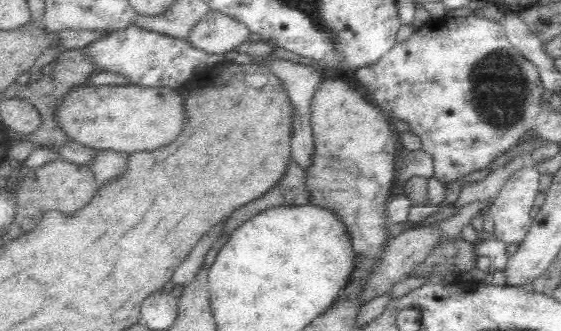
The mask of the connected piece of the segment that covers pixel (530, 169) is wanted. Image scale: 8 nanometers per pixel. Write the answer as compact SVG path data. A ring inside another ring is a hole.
M525 164L520 170L512 173L505 181L494 203L488 207L488 213L492 214L492 220L494 220L494 239L503 242L506 246L520 244L524 240L532 222L530 210L539 192L540 176L541 174L533 165Z

